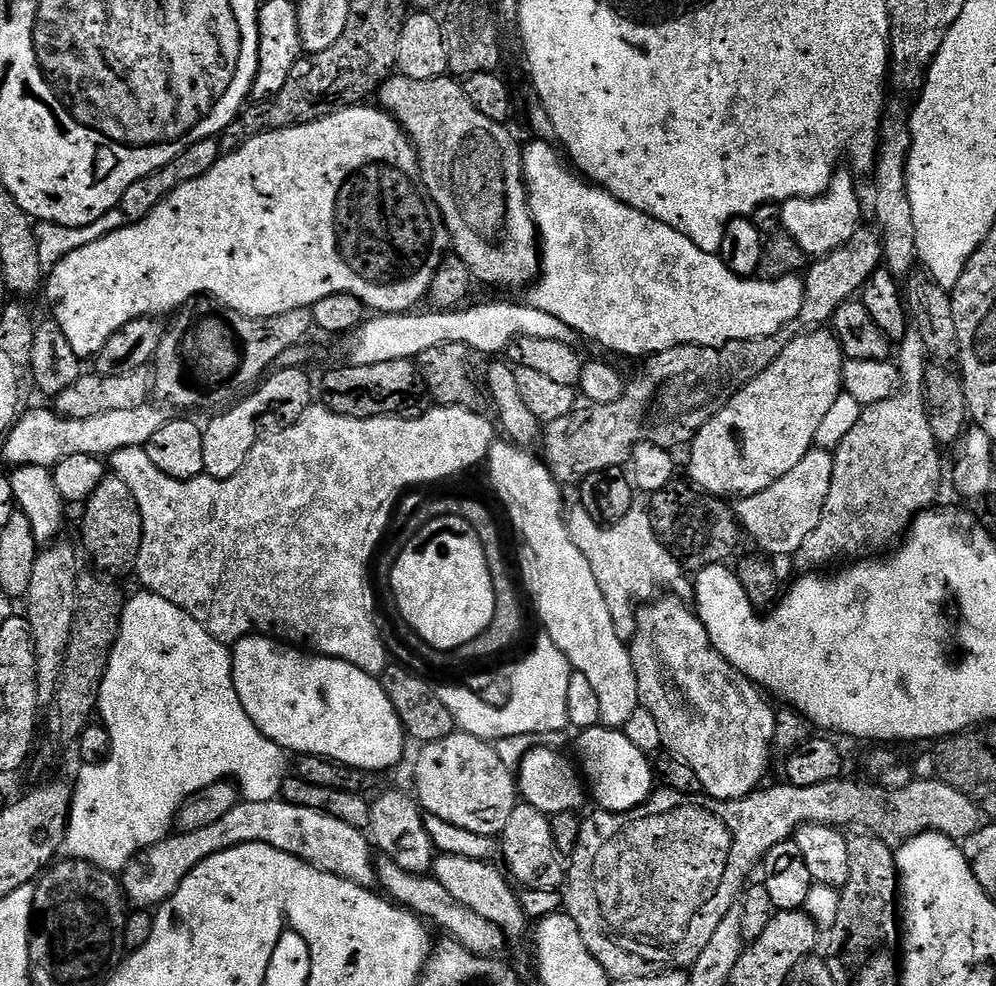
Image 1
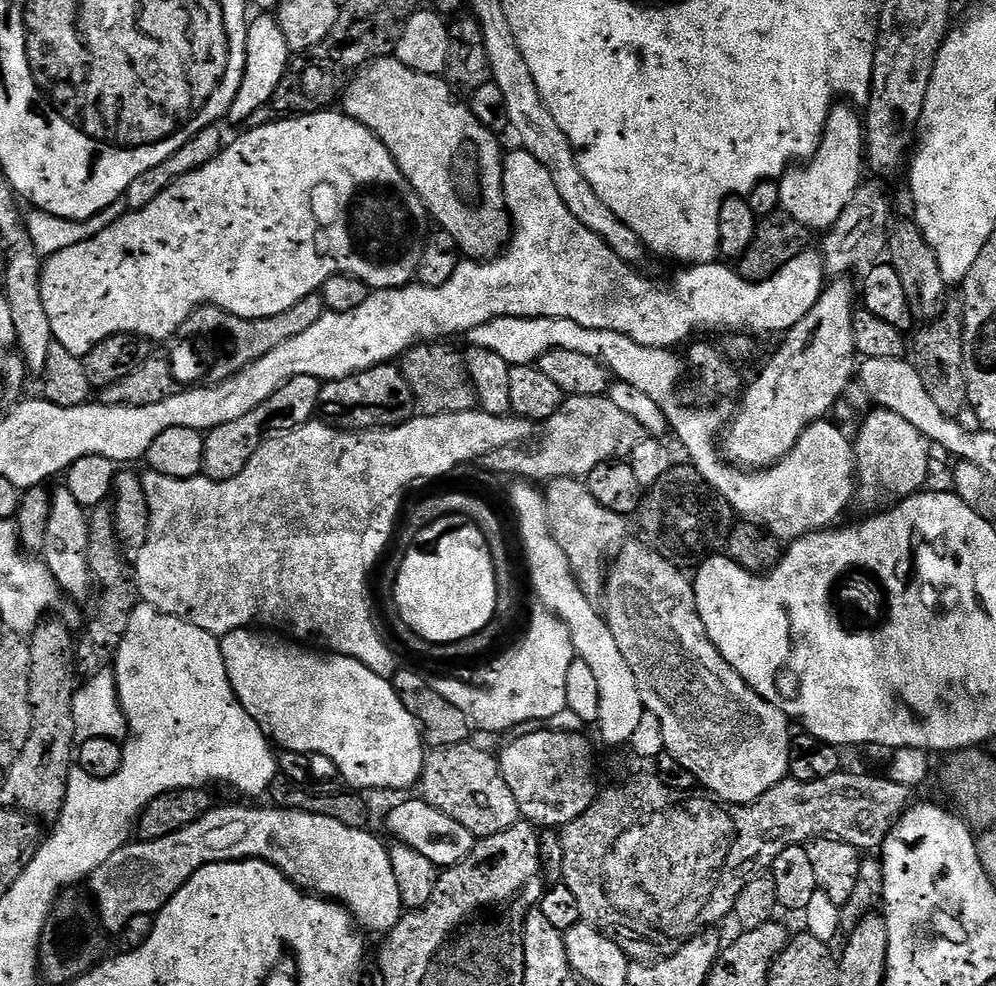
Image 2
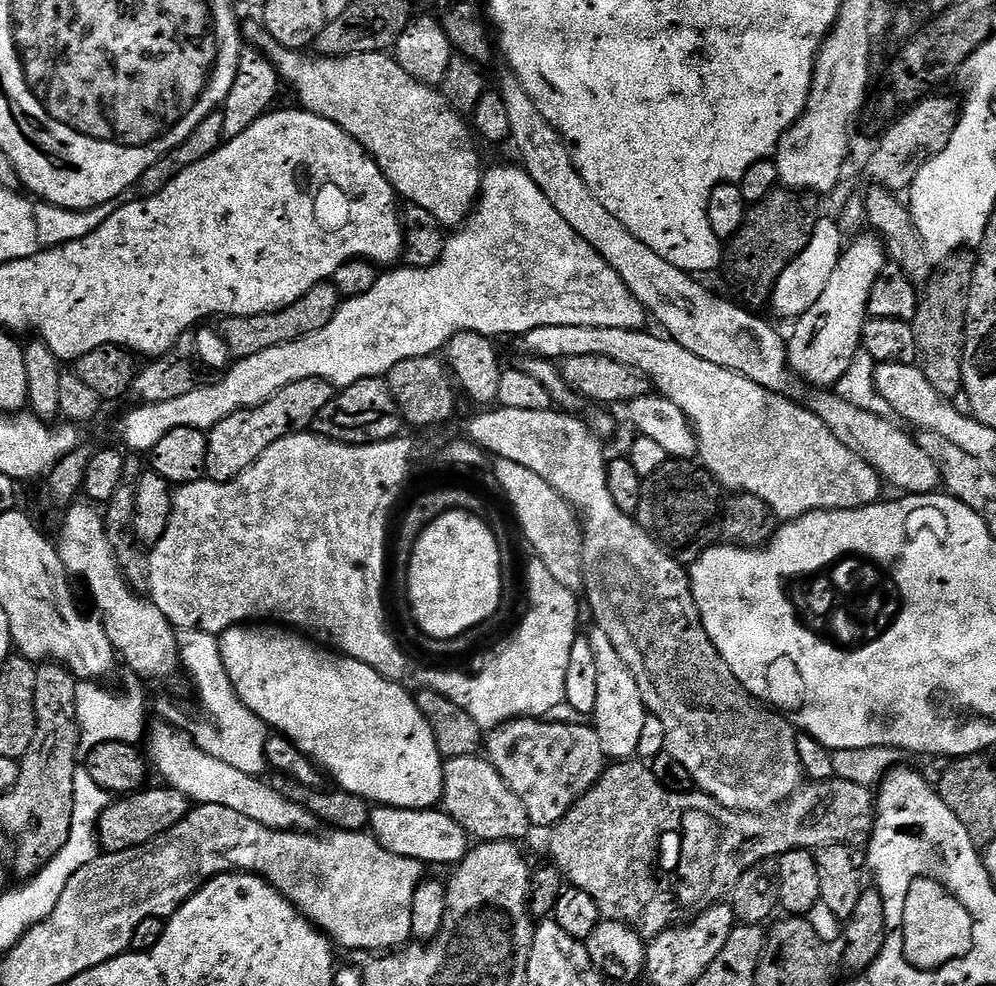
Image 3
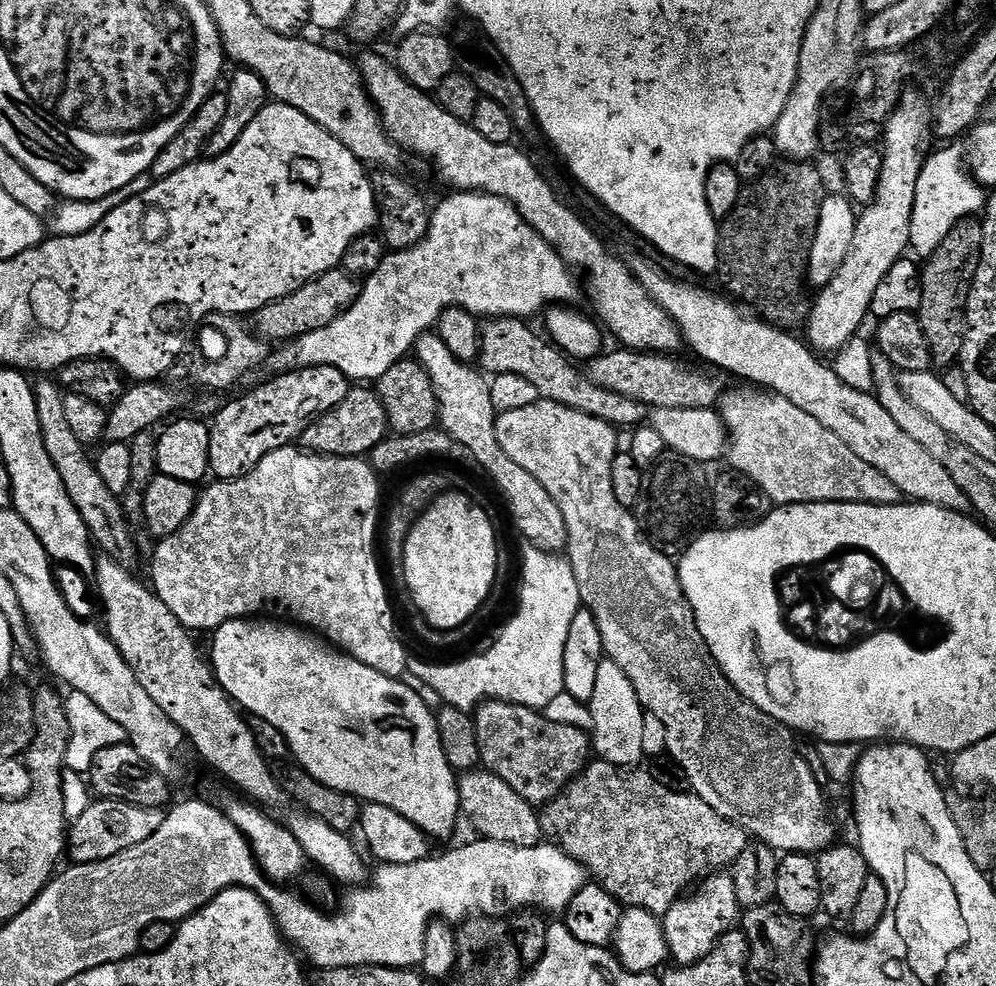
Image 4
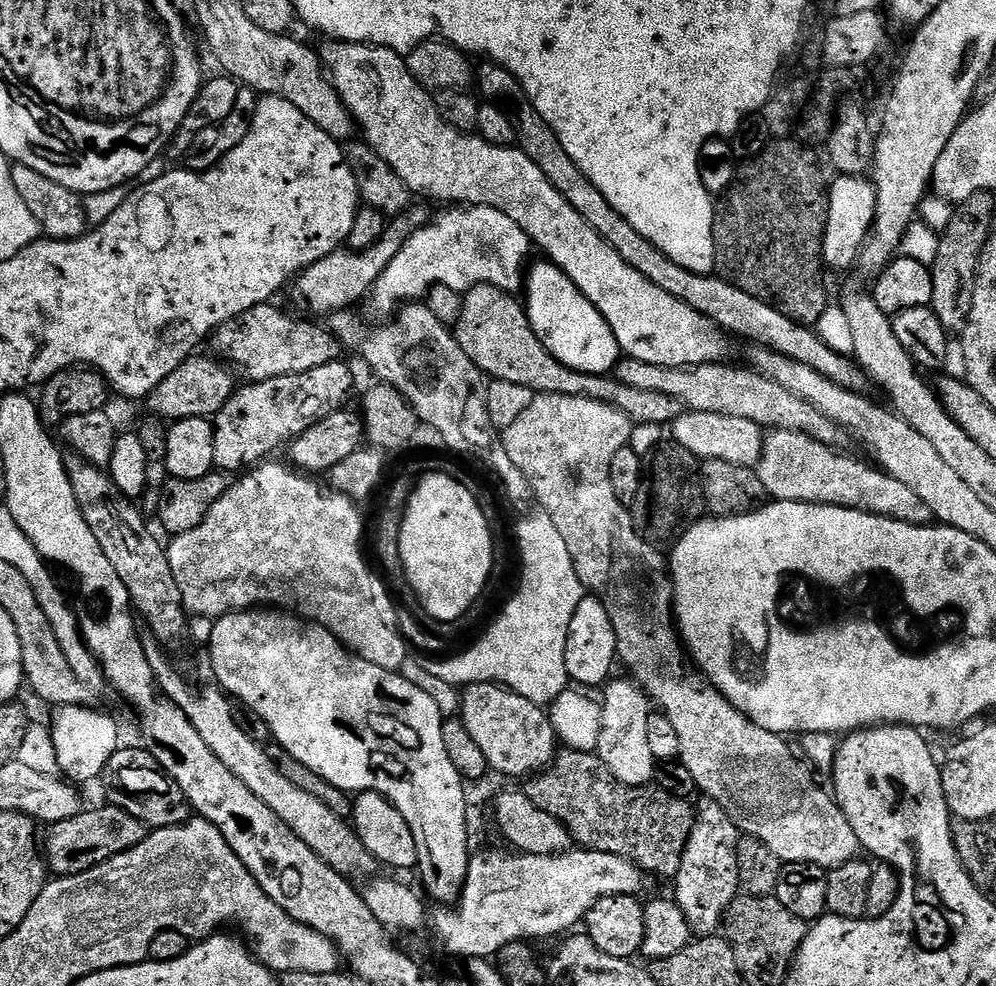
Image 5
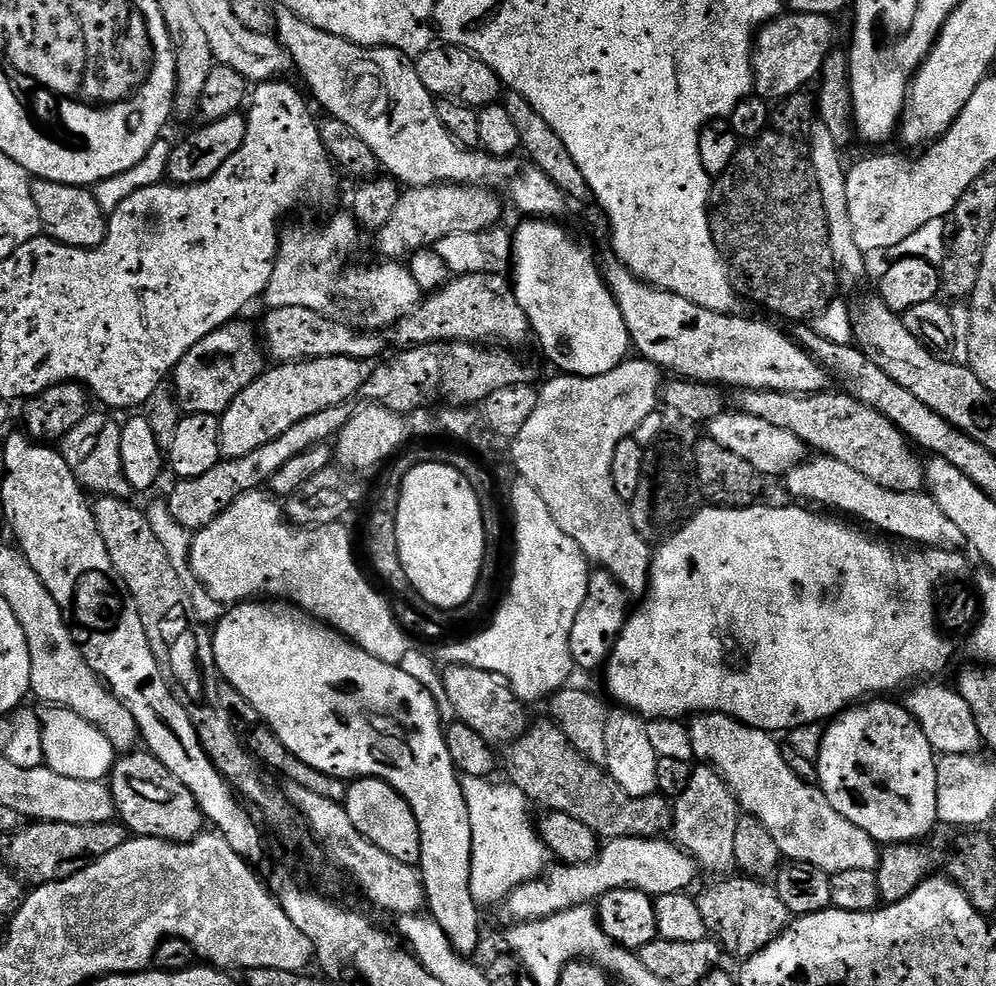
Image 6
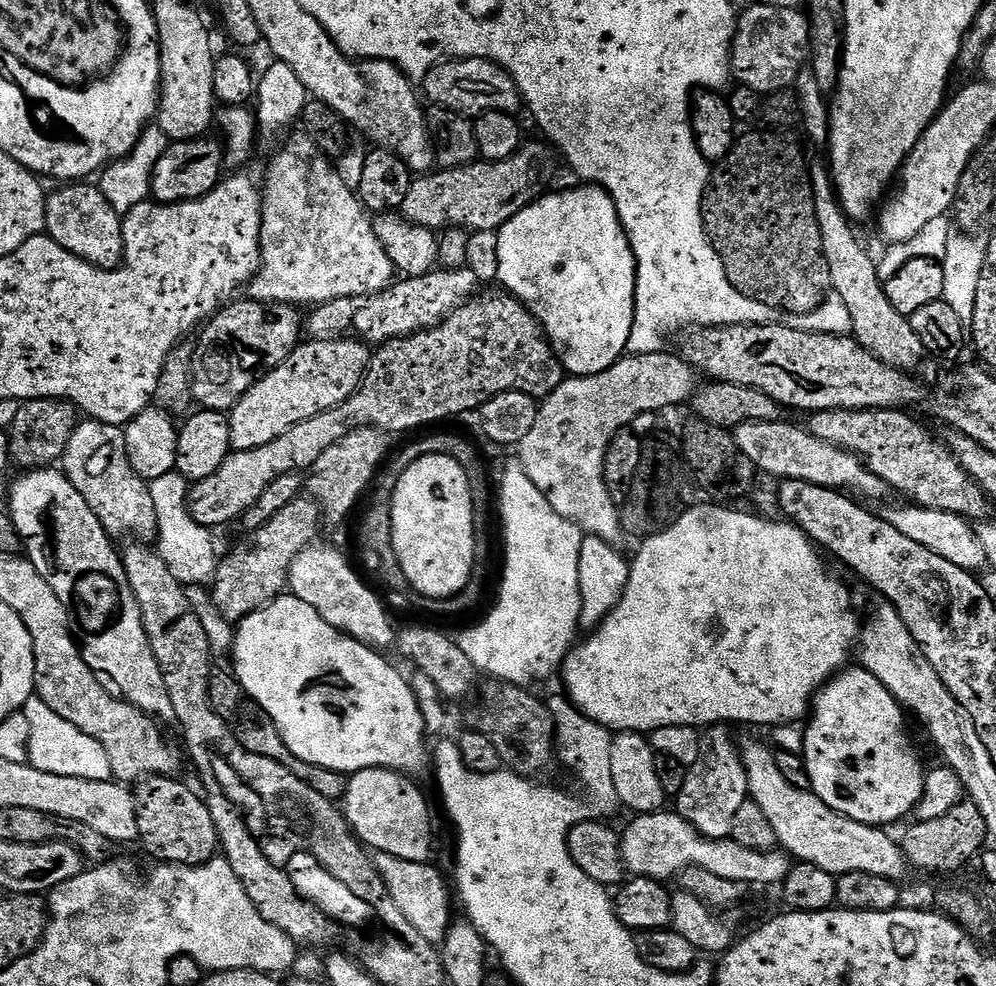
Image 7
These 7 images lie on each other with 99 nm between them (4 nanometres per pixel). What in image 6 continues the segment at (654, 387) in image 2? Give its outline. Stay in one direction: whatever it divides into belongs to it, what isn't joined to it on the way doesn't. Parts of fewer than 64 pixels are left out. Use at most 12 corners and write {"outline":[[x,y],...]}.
{"outline":[[822,455],[786,477],[826,504],[912,546],[960,550],[962,530],[923,491],[886,490]]}

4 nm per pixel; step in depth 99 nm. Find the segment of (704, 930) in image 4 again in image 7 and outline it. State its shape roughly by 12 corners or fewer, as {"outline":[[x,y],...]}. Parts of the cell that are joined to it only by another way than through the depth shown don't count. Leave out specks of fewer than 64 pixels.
{"outline":[[728,726],[701,735],[675,811],[711,840],[731,837],[750,799]]}

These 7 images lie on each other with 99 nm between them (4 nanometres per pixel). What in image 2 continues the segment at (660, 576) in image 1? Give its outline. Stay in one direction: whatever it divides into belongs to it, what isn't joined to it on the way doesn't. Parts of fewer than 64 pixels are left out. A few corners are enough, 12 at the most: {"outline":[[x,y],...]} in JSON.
{"outline":[[580,478],[547,481],[554,542],[590,598],[629,521]]}

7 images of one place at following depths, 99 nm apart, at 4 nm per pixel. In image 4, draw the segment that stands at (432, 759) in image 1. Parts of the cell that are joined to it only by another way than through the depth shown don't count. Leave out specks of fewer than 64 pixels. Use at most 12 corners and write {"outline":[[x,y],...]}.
{"outline":[[487,770],[459,777],[460,811],[486,840],[542,842],[540,817]]}

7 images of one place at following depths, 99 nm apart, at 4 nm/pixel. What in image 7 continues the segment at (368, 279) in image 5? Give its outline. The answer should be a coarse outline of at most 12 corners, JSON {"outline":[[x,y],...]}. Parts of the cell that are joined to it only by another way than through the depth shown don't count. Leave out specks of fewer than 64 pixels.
{"outline":[[524,142],[417,175],[404,219],[499,232],[545,195],[553,149]]}

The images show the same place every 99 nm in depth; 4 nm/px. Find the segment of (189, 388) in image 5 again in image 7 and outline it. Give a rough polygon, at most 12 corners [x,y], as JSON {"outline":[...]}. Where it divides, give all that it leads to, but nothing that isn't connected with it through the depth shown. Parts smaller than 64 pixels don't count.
{"outline":[[233,299],[195,341],[192,399],[227,413],[302,340],[294,304]]}

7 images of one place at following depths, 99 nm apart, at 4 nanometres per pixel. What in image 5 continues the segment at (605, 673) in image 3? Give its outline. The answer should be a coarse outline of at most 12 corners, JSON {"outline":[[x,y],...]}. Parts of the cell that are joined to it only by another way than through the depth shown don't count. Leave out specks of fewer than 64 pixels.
{"outline":[[609,679],[595,751],[618,782],[653,783],[650,701]]}

